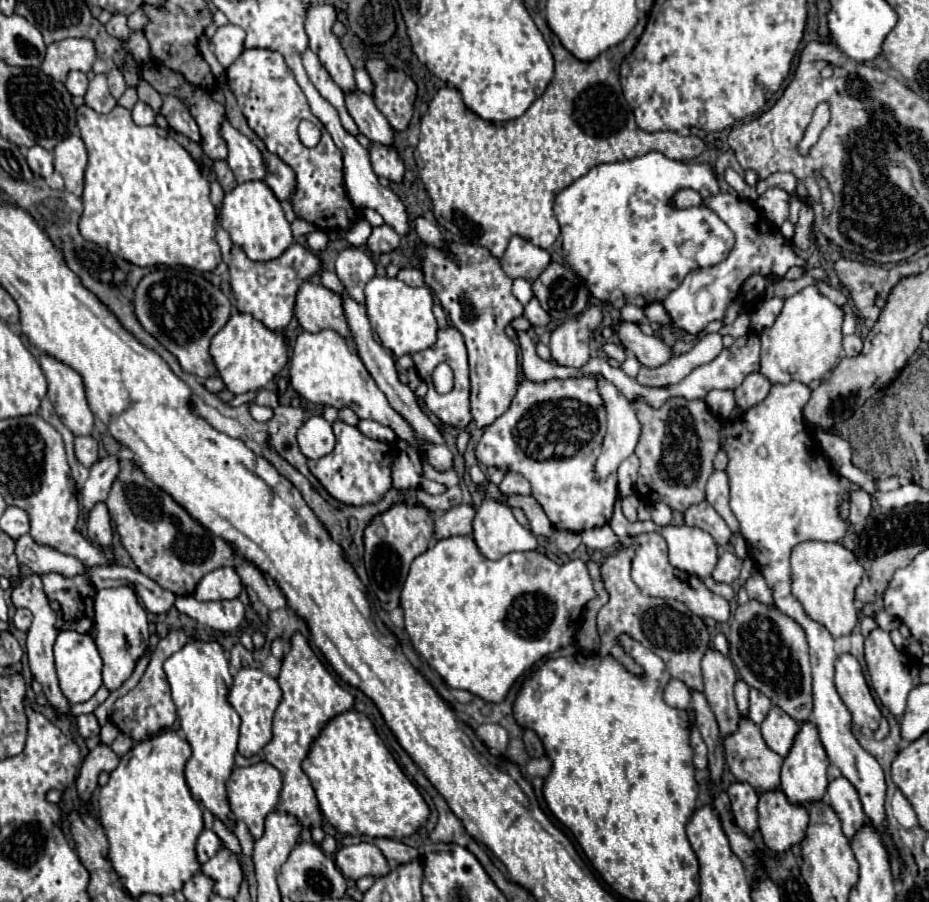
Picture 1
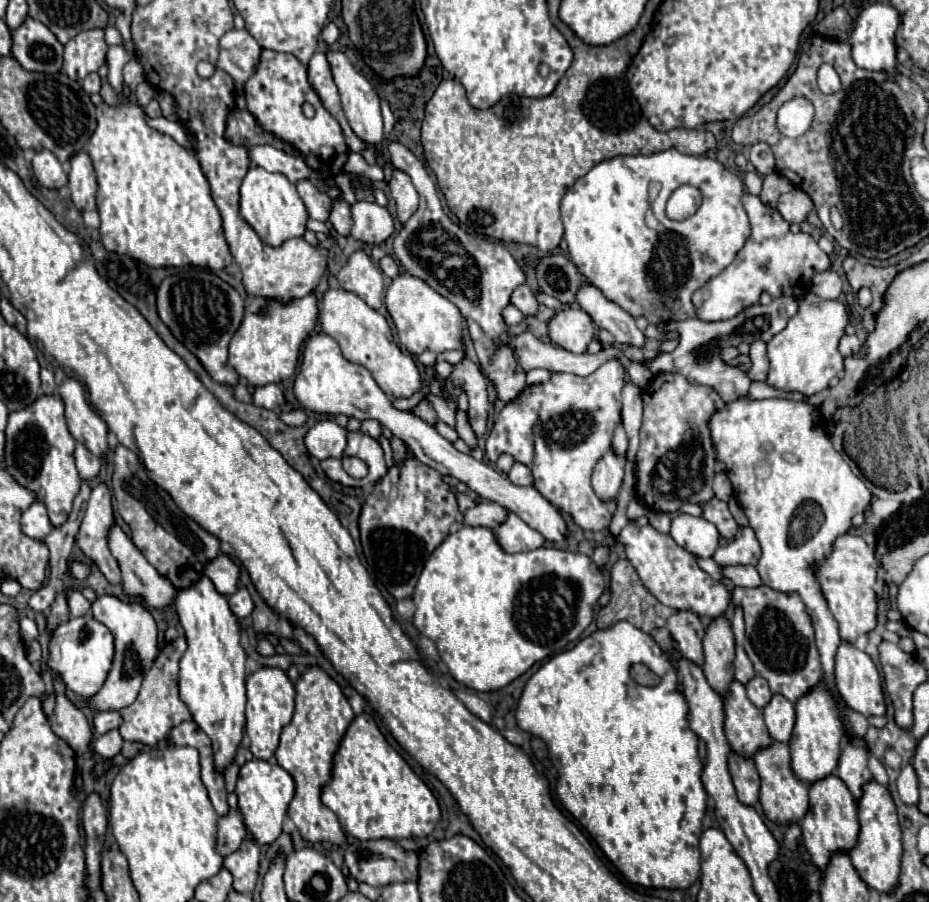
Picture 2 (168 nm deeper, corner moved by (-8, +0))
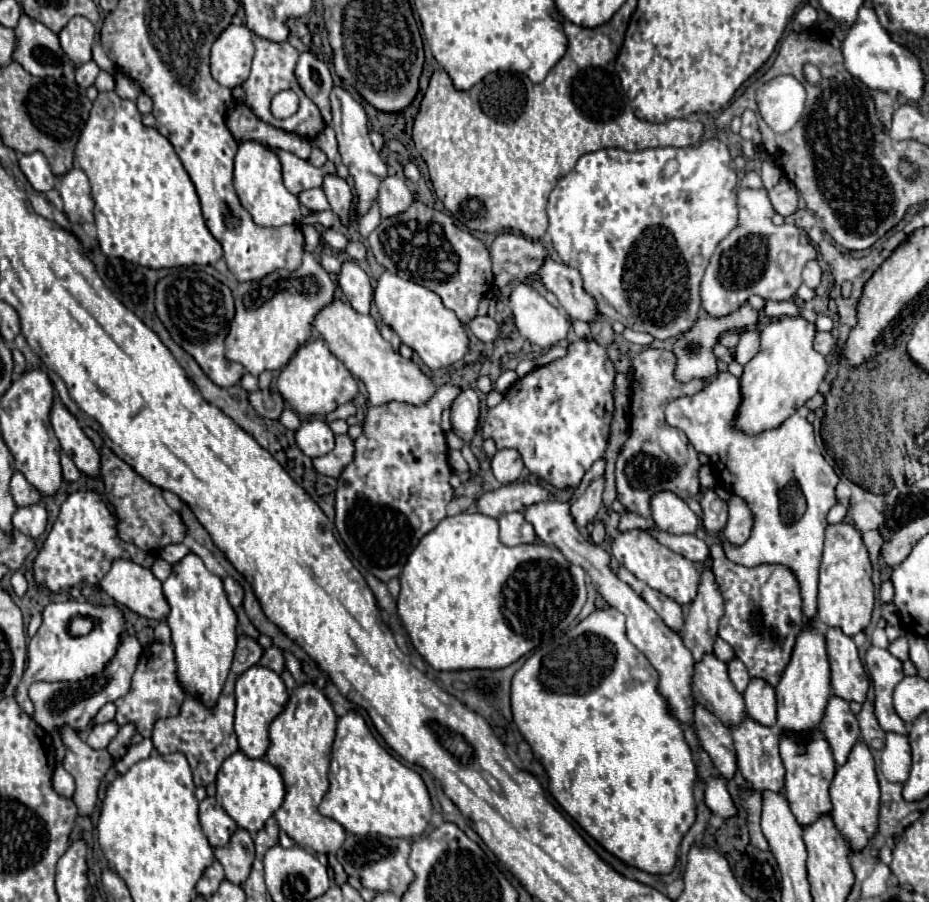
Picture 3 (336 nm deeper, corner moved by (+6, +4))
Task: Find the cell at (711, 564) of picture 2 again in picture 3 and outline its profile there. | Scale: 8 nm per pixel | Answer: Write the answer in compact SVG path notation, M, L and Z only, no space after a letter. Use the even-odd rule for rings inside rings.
M623 512L621 520L619 520L619 526L617 526L617 532L627 532L627 530L633 530L633 528L637 528L637 530L643 528L645 530L645 528L655 528L655 524L651 520L641 518L635 512Z

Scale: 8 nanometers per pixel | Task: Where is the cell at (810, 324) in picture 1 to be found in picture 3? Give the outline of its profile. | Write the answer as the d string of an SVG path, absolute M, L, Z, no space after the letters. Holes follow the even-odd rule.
M777 318L761 332L761 350L745 364L741 382L741 406L733 418L733 428L749 436L777 428L817 394L827 374L825 358L813 350L815 324L805 318Z

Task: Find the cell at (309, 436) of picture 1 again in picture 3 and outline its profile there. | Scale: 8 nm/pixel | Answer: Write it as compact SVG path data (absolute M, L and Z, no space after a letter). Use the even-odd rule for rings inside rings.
M309 420L303 422L301 428L295 432L295 440L297 446L303 450L305 456L309 458L317 458L317 456L325 456L327 452L333 450L333 432L329 428L329 424L325 420Z

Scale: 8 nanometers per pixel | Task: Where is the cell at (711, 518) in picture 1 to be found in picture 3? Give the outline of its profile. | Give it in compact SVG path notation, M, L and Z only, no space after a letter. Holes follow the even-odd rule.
M707 490L703 500L701 500L701 506L703 506L703 524L707 530L711 532L719 532L725 528L727 524L727 502L723 502L715 490Z

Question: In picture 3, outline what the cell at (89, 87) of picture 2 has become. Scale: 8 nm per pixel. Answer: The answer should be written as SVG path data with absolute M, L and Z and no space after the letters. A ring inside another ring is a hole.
M89 60L89 62L85 62L85 64L77 70L75 80L77 80L77 84L79 84L81 88L89 88L89 86L95 84L97 74L99 74L99 66L97 66L93 60Z

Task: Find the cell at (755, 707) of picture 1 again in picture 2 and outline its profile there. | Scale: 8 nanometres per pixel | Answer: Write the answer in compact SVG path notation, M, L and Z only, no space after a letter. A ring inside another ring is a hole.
M755 676L755 678L747 684L747 696L749 696L749 700L751 700L759 710L763 710L763 708L767 706L767 702L771 700L773 694L771 694L767 682L765 682L763 678Z

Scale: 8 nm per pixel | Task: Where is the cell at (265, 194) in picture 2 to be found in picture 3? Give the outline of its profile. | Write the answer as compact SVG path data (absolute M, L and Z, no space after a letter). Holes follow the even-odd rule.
M241 142L235 156L235 190L241 204L253 216L259 226L283 226L283 224L301 224L301 208L297 196L293 196L281 178L281 162L273 148L259 142Z

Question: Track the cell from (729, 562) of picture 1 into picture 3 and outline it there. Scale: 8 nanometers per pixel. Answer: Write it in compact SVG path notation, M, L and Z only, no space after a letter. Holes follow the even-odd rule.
M731 494L725 538L731 544L745 544L749 534L751 534L751 528L753 528L753 512L749 510L747 502L741 496Z

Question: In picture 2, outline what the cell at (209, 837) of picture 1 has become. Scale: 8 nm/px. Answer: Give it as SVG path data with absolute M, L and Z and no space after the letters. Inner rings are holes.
M229 810L227 816L217 820L217 852L221 856L229 856L235 852L245 838L245 824L239 812Z

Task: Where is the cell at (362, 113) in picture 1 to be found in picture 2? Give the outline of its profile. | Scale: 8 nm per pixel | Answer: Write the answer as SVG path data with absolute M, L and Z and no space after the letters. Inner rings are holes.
M391 140L387 144L387 152L393 166L411 176L421 196L419 210L409 218L409 222L403 226L401 232L397 232L393 240L395 256L411 276L421 278L435 292L439 292L459 308L461 316L467 322L469 336L473 340L479 364L487 374L487 380L495 388L501 402L511 402L521 394L527 382L525 374L517 374L515 370L517 358L511 346L501 342L501 334L509 330L501 312L505 306L511 304L513 290L525 282L525 274L505 246L485 238L475 238L451 222L451 218L441 208L435 184L409 148L405 148L401 142Z

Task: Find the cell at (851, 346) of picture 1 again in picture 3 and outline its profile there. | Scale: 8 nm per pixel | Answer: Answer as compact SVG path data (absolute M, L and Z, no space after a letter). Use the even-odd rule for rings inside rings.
M817 332L815 338L813 338L813 348L815 348L819 354L827 356L827 354L835 348L835 338L831 336L831 332Z

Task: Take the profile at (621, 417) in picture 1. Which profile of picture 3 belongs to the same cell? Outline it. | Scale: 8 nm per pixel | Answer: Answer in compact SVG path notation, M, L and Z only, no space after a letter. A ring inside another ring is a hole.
M603 478L591 482L587 486L585 494L571 504L571 516L573 516L573 520L575 520L577 526L587 526L597 516L597 512L601 508L603 486L605 486L605 480Z

